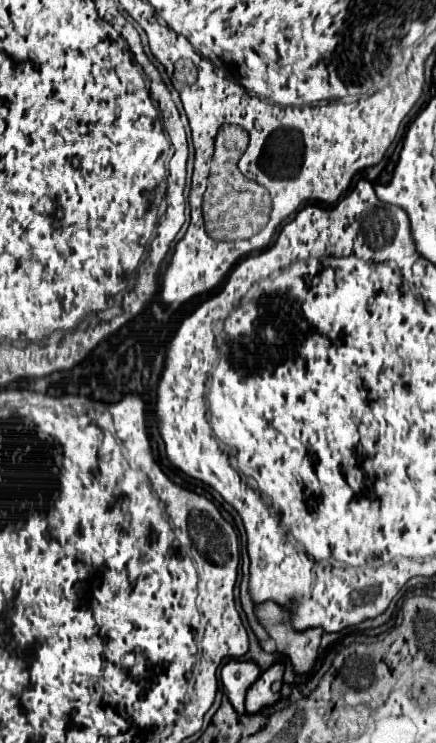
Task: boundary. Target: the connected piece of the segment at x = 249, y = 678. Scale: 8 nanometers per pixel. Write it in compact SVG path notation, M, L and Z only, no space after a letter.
M230 660L228 664L224 664L224 668L220 672L222 686L228 694L230 704L234 706L234 710L238 710L238 714L244 714L246 690L256 682L258 676L260 676L260 670L254 662Z

